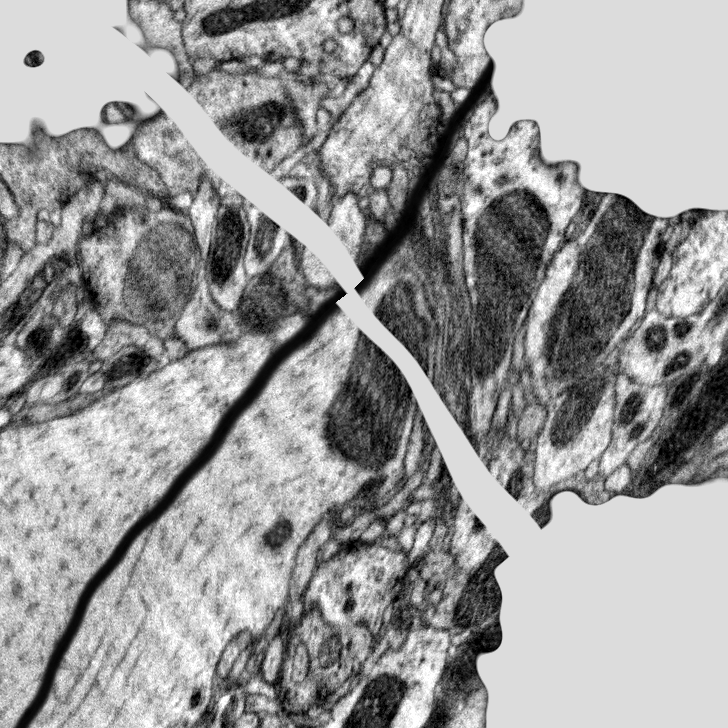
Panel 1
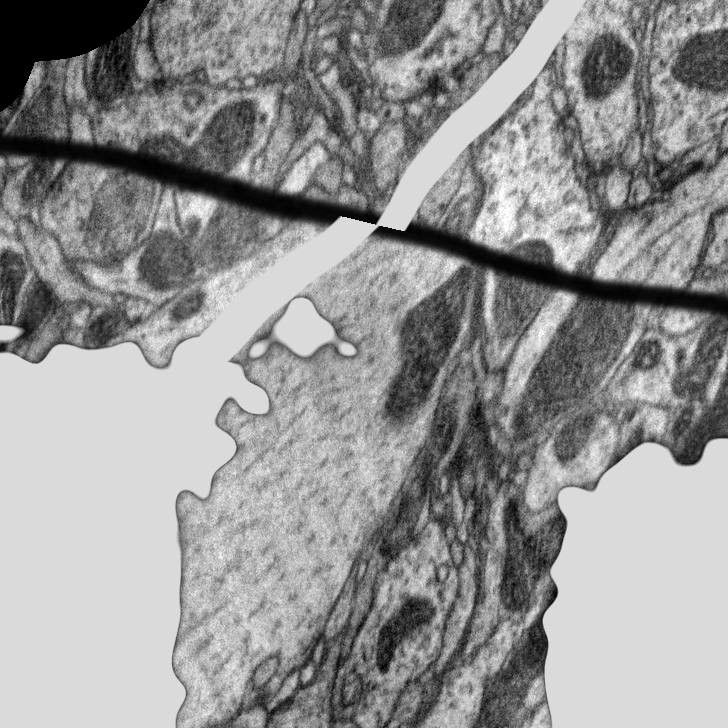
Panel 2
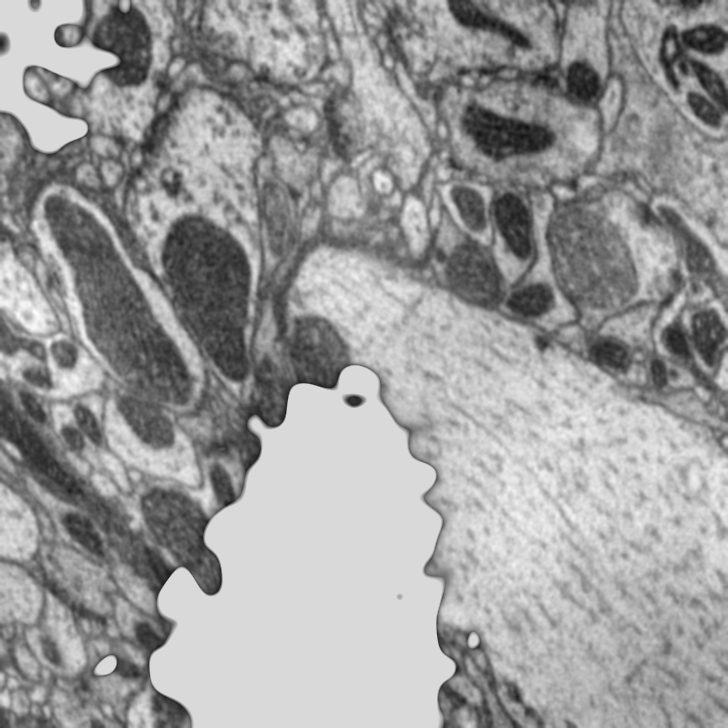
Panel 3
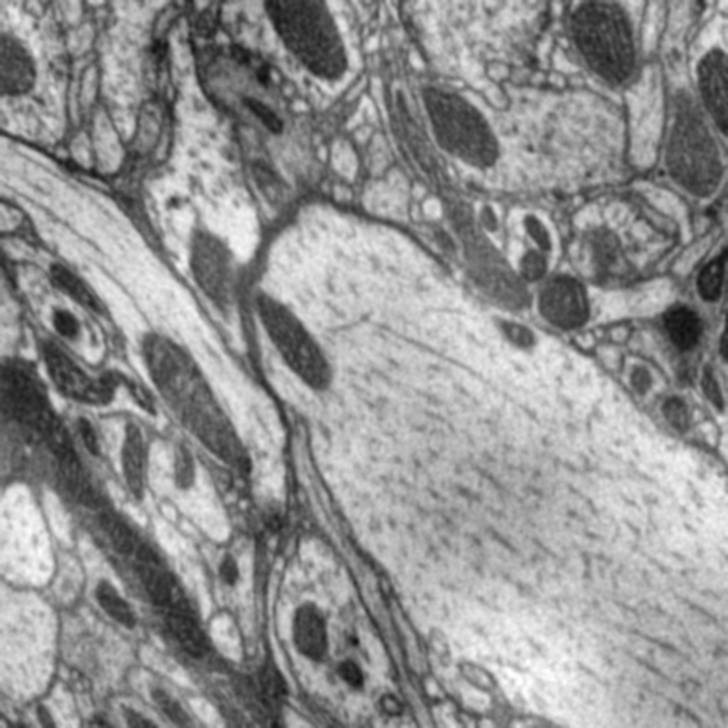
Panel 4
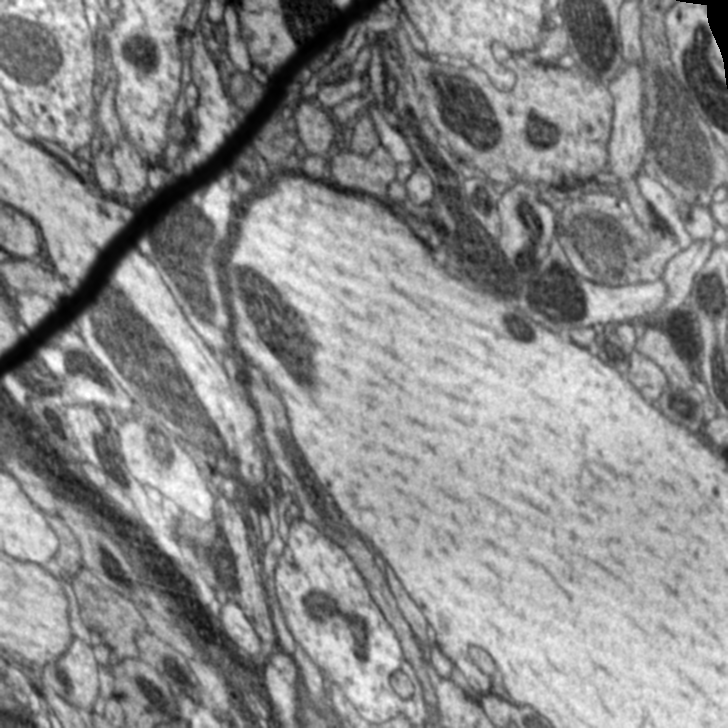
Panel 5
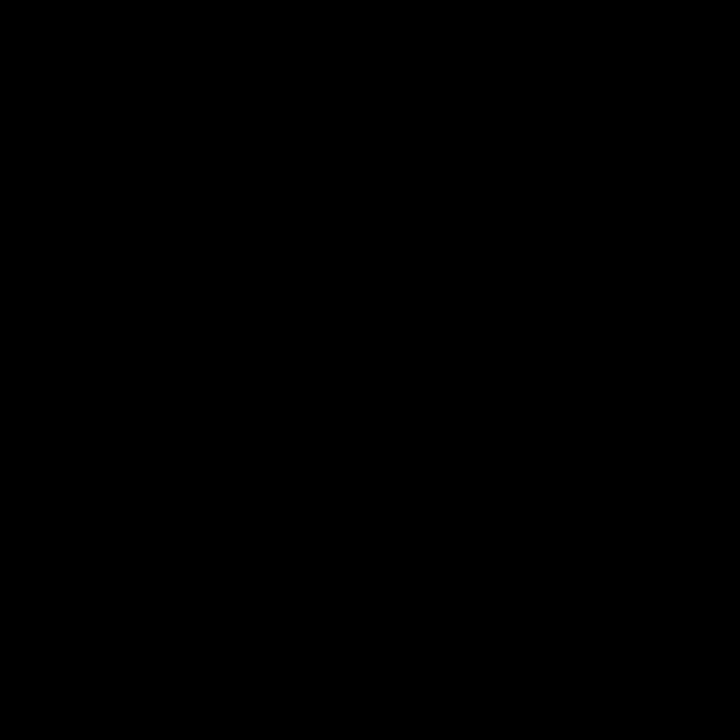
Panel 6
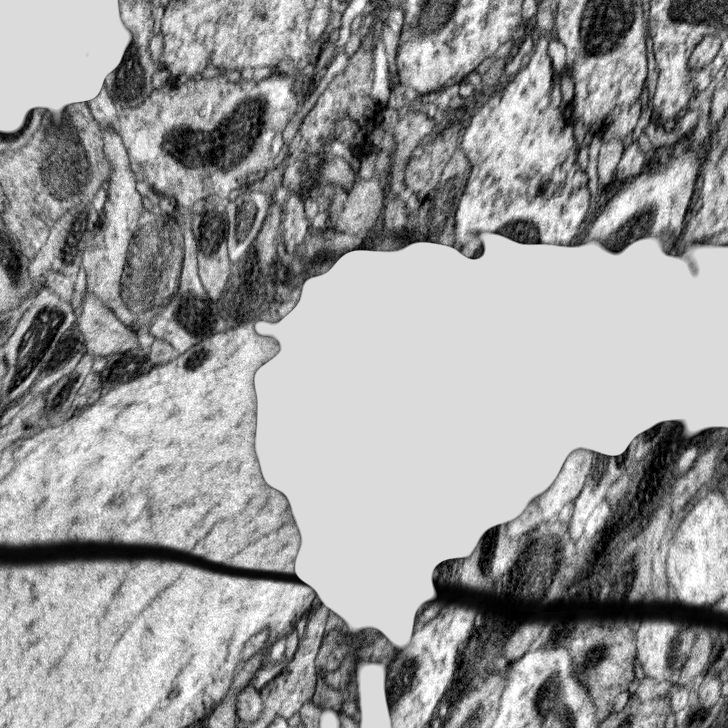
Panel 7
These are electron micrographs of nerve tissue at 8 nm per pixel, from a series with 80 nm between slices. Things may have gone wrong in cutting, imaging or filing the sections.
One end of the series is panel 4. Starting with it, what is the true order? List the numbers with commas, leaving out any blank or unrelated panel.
4, 5, 2, 7, 3, 1

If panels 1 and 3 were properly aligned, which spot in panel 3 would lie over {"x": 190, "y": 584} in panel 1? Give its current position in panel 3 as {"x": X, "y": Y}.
{"x": 510, "y": 580}

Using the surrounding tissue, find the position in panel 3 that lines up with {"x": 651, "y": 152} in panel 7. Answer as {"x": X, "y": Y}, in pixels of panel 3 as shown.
{"x": 67, "y": 163}

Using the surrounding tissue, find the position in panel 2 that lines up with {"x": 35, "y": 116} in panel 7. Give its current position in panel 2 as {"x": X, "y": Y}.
{"x": 14, "y": 119}

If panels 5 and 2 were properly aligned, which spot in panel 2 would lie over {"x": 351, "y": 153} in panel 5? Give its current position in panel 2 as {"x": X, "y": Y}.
{"x": 341, "y": 185}

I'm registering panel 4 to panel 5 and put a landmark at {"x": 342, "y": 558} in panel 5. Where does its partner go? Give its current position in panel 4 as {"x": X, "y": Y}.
{"x": 343, "y": 571}

